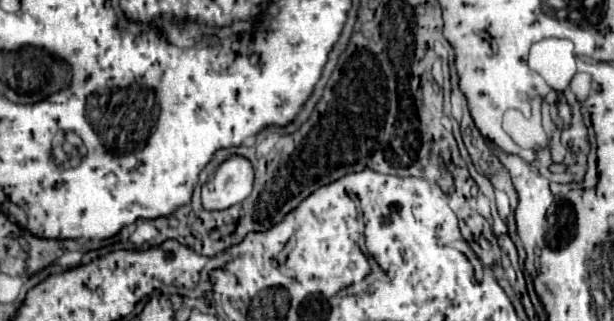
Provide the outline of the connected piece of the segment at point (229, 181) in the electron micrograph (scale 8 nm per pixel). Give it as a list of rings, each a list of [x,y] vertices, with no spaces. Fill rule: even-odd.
[[[231,155],[201,187],[203,207],[209,211],[219,211],[243,201],[251,193],[253,179],[255,169],[251,161],[241,155]]]

